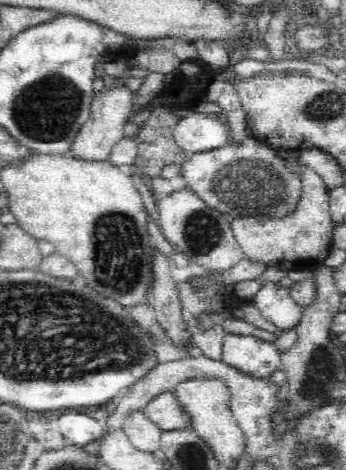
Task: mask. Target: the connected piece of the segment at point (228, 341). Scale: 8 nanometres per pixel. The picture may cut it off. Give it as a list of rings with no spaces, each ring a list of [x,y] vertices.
[[[226,334],[221,360],[250,379],[263,383],[271,382],[273,371],[283,369],[277,348],[253,336]]]

